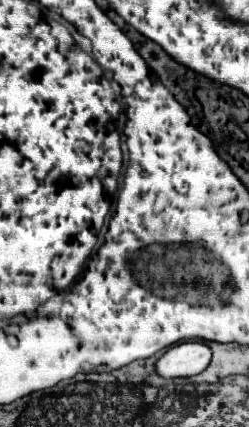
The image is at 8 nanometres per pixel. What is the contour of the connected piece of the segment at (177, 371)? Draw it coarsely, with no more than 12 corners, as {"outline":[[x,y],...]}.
{"outline":[[188,340],[156,362],[162,378],[190,378],[210,364],[210,348]]}

